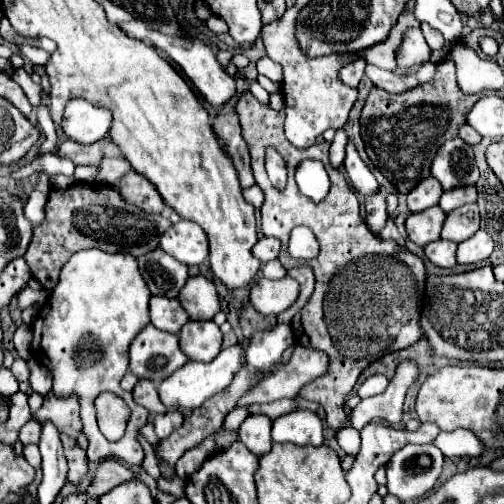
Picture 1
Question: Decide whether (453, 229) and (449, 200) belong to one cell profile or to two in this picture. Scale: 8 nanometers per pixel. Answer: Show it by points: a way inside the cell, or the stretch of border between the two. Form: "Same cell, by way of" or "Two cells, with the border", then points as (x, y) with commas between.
Two cells, with the border (447, 214), (450, 213), (450, 211), (453, 211), (454, 209), (458, 209), (458, 207), (463, 207), (464, 205), (469, 205), (476, 202)

